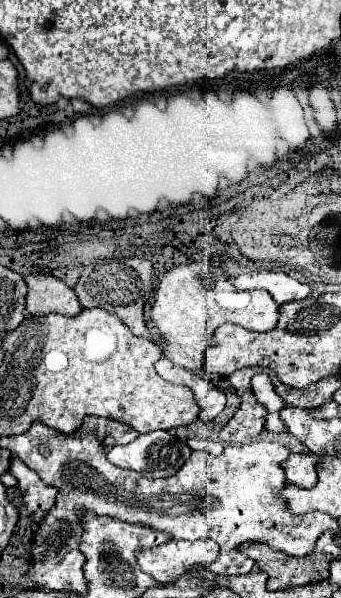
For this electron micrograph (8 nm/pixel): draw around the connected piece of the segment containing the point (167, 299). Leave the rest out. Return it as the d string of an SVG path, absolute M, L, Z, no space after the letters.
M186 263L158 275L152 303L152 323L162 337L166 357L190 371L204 365L204 351L218 325L232 321L250 331L270 331L278 321L278 303L264 289L240 291L214 265Z

